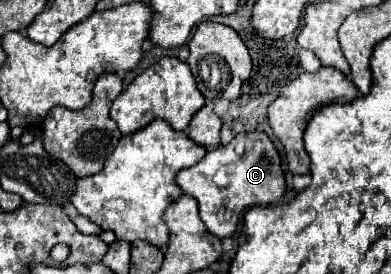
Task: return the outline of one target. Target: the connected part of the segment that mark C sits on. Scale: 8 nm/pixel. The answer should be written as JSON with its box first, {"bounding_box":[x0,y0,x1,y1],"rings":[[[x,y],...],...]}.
{"bounding_box":[176,132,286,238],"rings":[[[246,132],[234,136],[228,146],[210,150],[198,164],[184,168],[176,176],[184,194],[194,196],[200,206],[200,218],[208,232],[228,238],[236,232],[240,216],[252,206],[268,206],[286,194],[286,176],[276,146],[264,132]]]}

